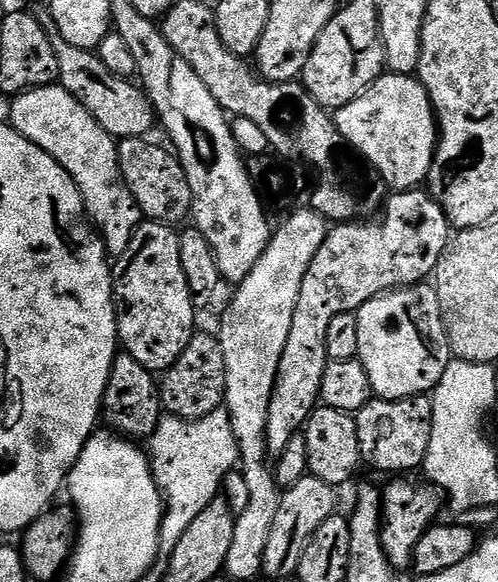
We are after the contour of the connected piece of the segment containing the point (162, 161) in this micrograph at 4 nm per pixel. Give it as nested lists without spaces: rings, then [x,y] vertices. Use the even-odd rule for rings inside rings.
[[[123,137],[118,141],[120,171],[128,183],[128,191],[132,191],[140,207],[143,218],[177,226],[178,221],[185,217],[187,220],[191,216],[194,207],[192,187],[188,187],[188,175],[184,175],[184,167],[178,162],[177,156],[165,144],[157,145],[150,140],[146,137]]]

